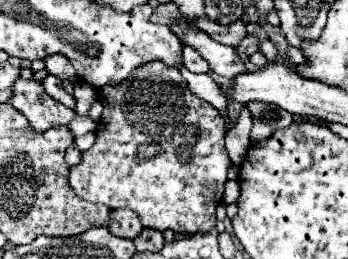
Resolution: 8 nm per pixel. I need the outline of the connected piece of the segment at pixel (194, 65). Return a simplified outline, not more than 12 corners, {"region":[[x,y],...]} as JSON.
{"region":[[184,46],[182,60],[190,72],[208,72],[208,62],[192,46]]}

